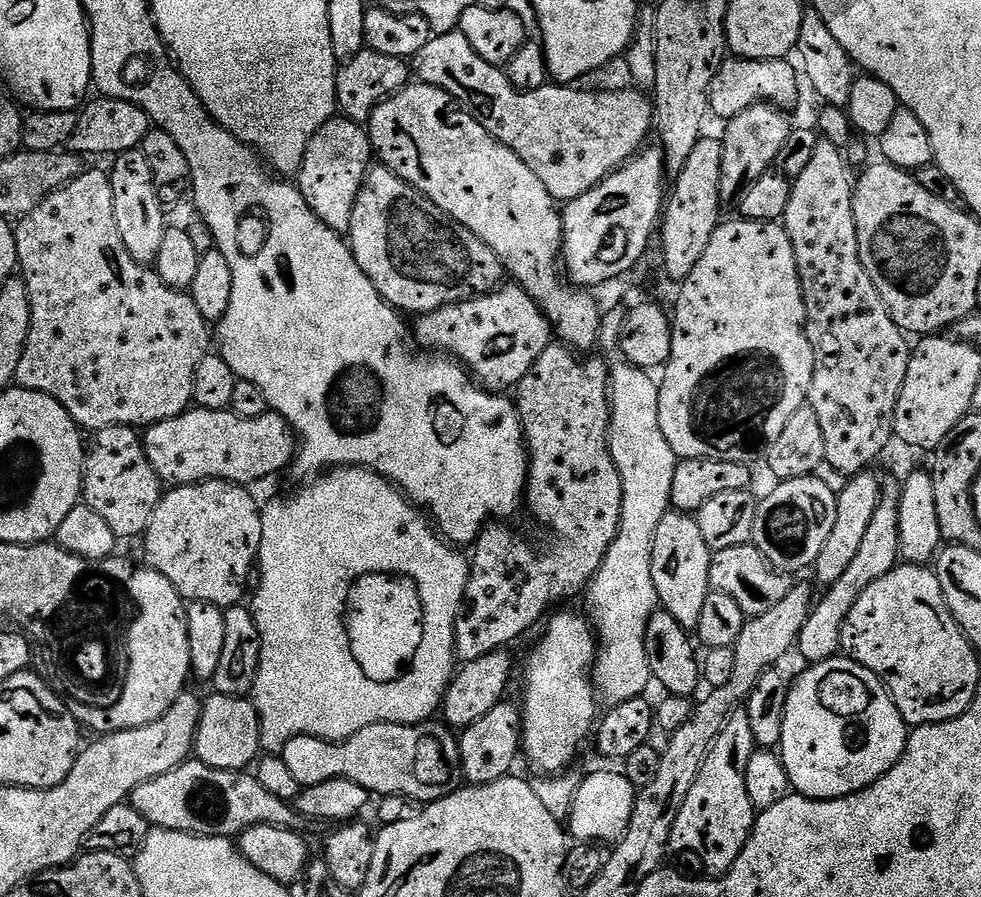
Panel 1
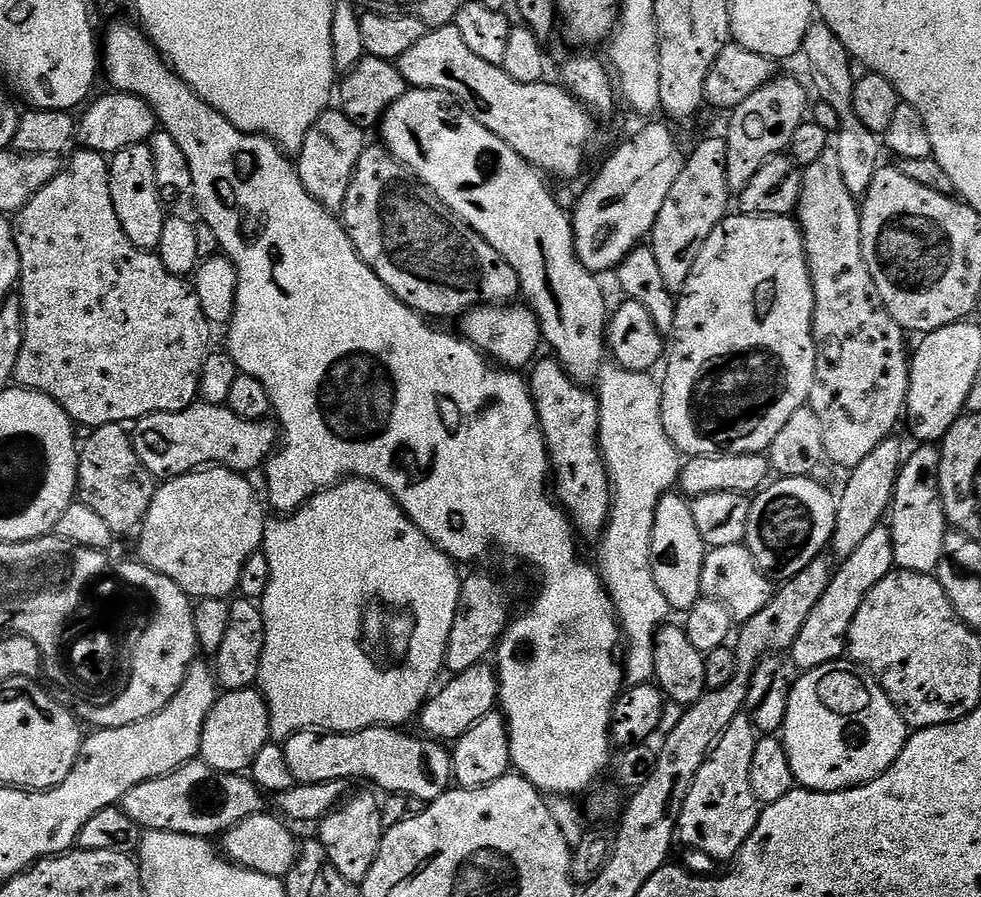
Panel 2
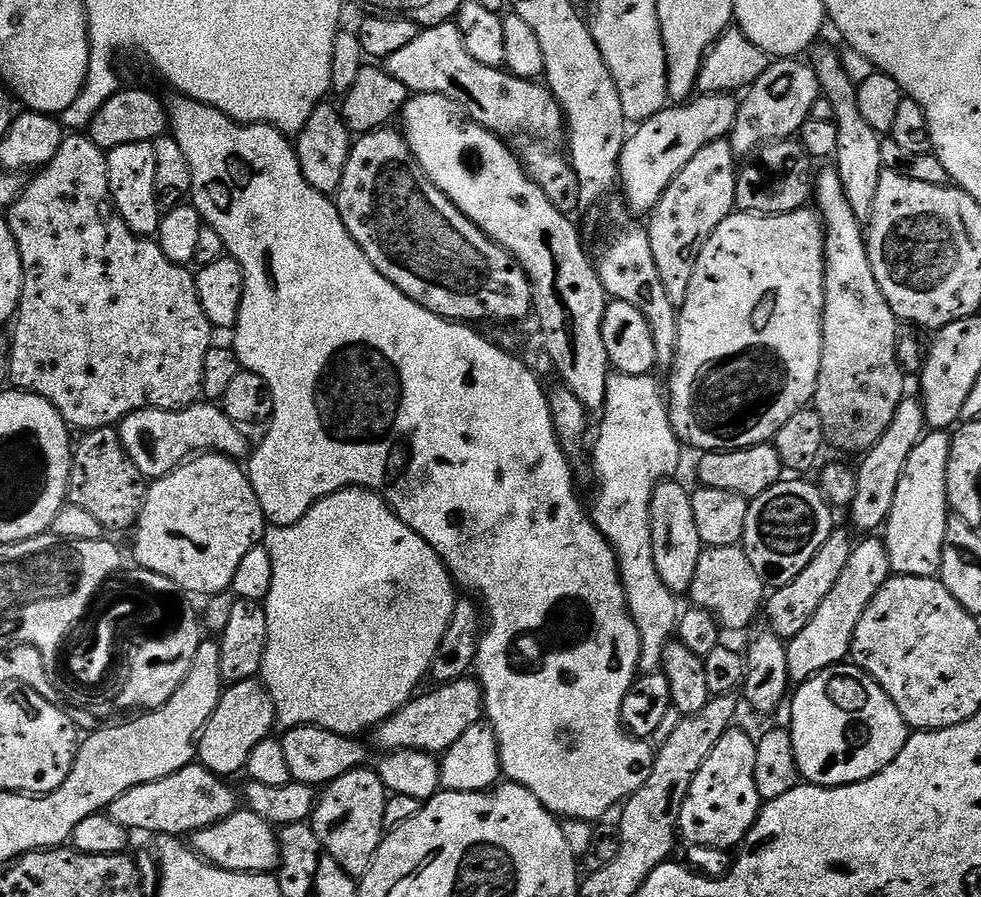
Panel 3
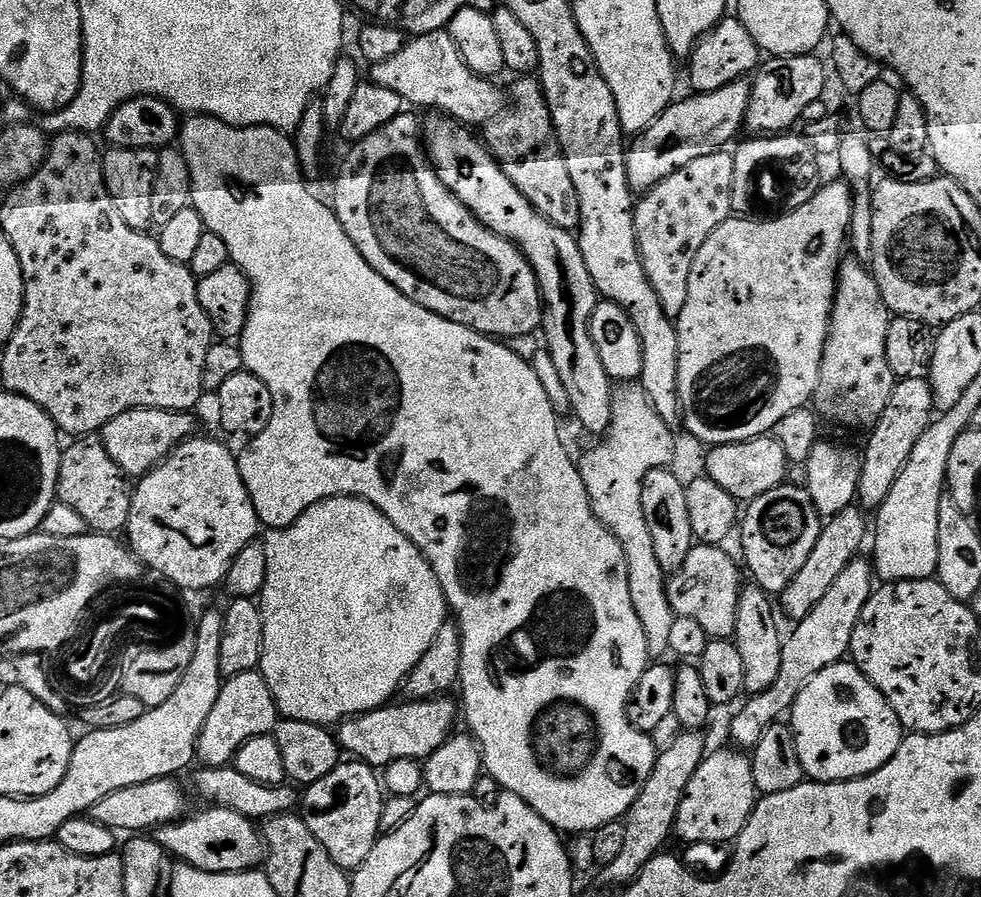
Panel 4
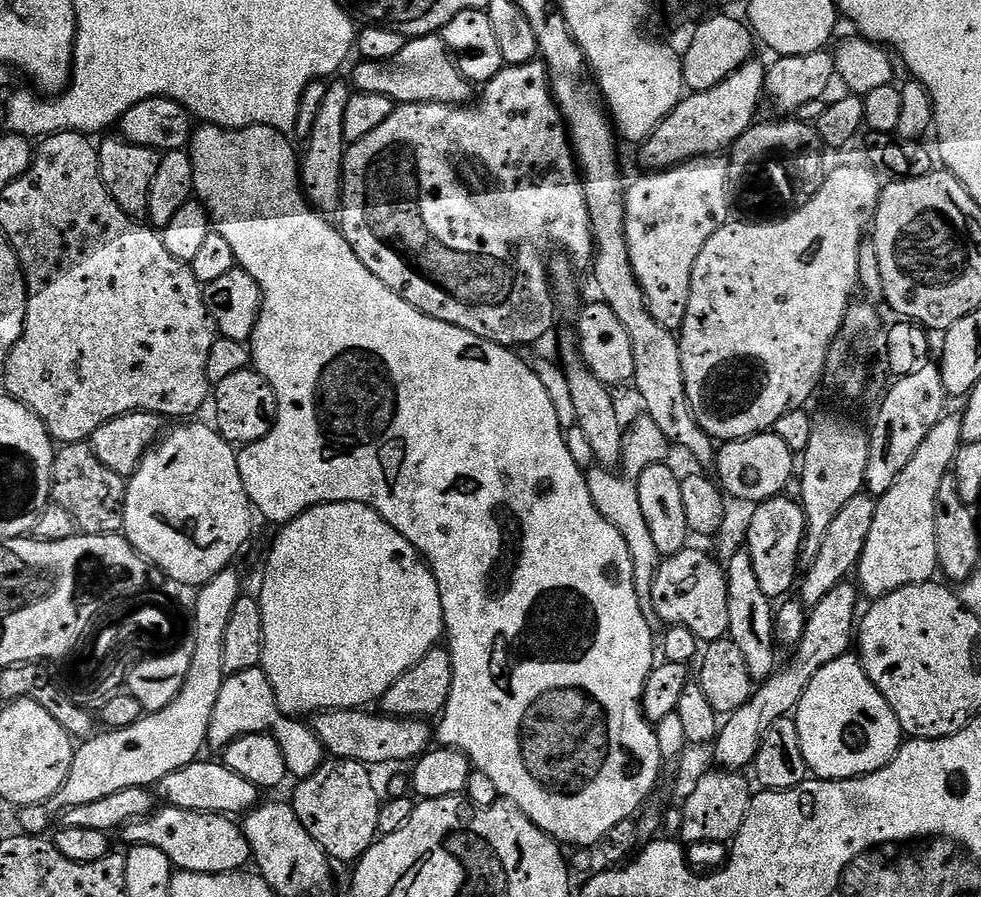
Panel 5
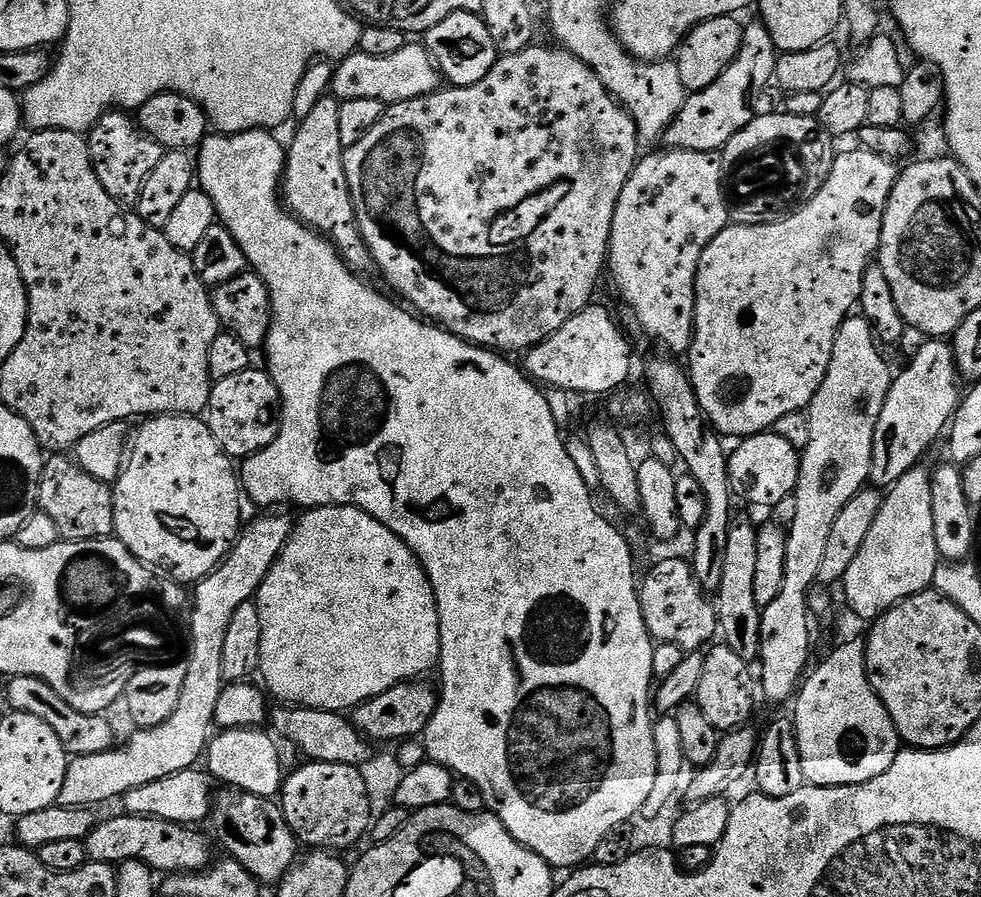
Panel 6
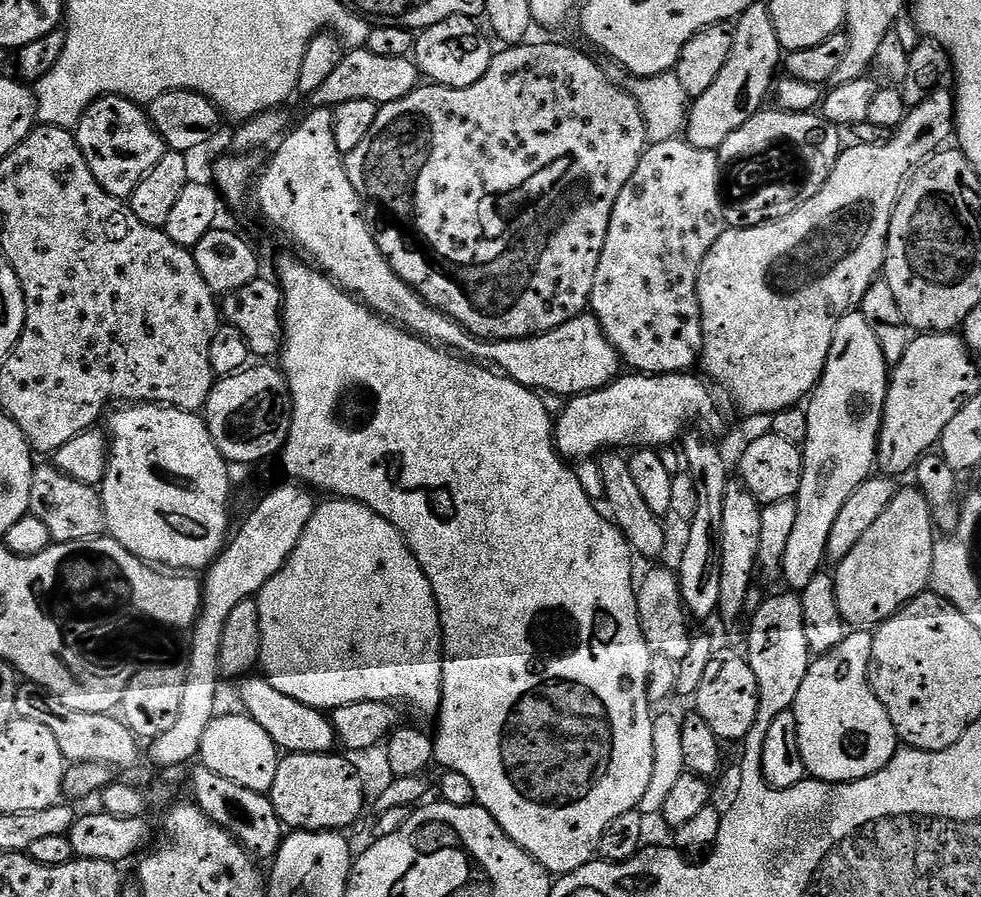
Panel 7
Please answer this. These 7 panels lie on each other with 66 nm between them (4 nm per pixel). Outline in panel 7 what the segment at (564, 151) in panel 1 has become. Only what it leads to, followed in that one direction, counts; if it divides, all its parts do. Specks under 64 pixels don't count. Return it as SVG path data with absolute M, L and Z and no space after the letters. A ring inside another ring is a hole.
M367 50L349 51L338 62L338 66L334 69L334 74L330 74L330 78L326 78L326 82L322 82L322 86L318 86L318 90L312 93L310 104L312 108L332 108L342 102L374 102L375 104L389 104L390 102L398 102L398 98L406 98L406 94L410 94L421 83L422 73L416 66L415 59L403 56L402 58L381 58L379 54L374 54Z

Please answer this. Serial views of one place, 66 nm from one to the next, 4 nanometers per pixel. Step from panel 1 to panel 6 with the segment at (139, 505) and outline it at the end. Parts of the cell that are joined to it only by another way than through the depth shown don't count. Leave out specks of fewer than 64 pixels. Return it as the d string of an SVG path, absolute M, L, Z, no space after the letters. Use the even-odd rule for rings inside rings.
M52 454L44 461L40 479L39 511L50 514L54 526L58 526L61 541L107 540L115 533L114 488L107 480L99 480L94 474L82 470L68 454Z

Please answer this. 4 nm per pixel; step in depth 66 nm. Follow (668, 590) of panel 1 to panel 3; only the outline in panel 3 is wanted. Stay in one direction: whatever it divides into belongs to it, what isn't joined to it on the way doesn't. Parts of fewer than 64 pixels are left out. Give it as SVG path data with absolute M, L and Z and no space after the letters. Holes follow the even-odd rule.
M665 482L652 491L650 498L650 534L654 546L654 566L658 566L658 578L666 582L673 594L687 593L692 587L694 570L702 545L698 538L698 526L694 523L694 506L689 489L676 482Z

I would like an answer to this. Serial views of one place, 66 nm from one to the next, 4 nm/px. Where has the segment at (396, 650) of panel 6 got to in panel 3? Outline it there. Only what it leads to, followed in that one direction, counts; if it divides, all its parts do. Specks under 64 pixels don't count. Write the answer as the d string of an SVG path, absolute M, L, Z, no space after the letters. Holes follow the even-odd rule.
M343 488L341 492L330 494L317 500L315 506L294 526L289 528L269 527L265 531L262 545L269 552L273 567L273 582L269 594L262 601L266 610L266 654L260 667L262 683L267 688L270 698L276 706L276 720L284 723L285 729L297 728L300 725L312 725L336 732L340 736L355 737L358 732L367 728L375 729L386 718L390 718L402 706L417 695L416 687L423 676L427 677L432 670L434 654L442 646L442 638L450 626L454 606L458 599L458 589L448 574L448 567L440 561L439 554L429 546L414 530L410 530L393 514L392 509L375 492L366 488Z

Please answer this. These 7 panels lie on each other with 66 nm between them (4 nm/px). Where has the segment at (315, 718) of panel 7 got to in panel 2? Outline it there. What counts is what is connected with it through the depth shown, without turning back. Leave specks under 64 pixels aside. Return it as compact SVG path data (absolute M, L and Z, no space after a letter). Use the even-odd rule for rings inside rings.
M481 662L470 666L470 670L457 672L444 689L437 691L420 709L419 731L425 737L439 742L455 742L466 730L470 730L486 714L490 714L498 704L496 670L491 663Z

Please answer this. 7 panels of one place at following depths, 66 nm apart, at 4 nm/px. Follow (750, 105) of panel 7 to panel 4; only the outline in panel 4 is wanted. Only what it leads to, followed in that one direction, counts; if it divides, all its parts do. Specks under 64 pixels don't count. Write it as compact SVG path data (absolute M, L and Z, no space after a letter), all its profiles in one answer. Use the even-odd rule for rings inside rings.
M747 79L735 80L730 86L722 86L722 90L714 90L703 94L688 94L688 97L677 99L645 130L631 141L627 149L628 185L633 193L643 194L651 190L658 182L662 182L674 170L682 170L694 158L702 158L705 154L714 154L729 147L728 143L744 128L746 106L750 102L752 85Z

